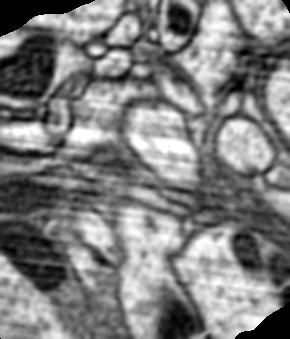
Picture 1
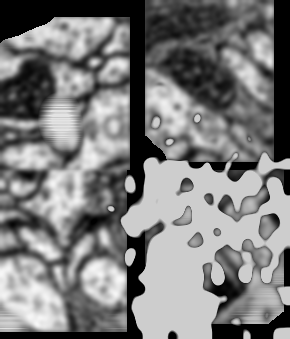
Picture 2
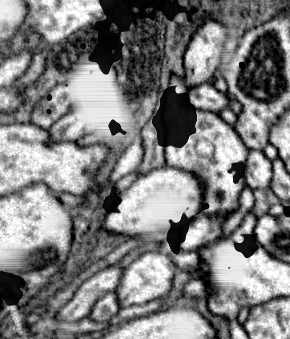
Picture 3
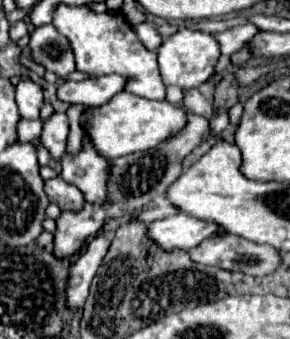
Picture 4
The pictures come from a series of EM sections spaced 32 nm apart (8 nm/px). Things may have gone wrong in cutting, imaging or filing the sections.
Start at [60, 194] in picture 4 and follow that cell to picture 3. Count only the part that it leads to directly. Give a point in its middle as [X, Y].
[204, 96]

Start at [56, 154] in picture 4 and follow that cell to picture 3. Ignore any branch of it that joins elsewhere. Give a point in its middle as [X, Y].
[258, 168]

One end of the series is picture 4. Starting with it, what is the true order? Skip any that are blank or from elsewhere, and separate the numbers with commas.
4, 1, 2, 3

